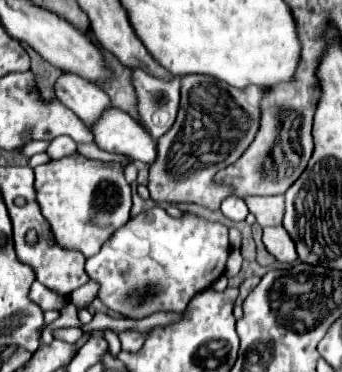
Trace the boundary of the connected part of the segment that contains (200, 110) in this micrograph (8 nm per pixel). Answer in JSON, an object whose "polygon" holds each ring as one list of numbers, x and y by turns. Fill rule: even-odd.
{"polygon":[[203,74,181,78,181,104,175,124,157,138,157,158,149,168,147,188,151,200,169,204,199,204,219,210,223,198,231,196,229,188,217,188,213,176,233,164,251,144,259,124,259,100,263,88,247,86,243,90]]}

